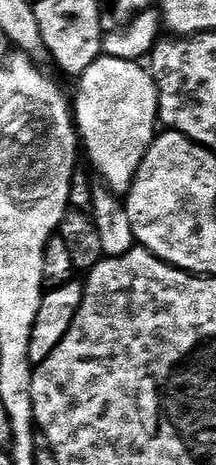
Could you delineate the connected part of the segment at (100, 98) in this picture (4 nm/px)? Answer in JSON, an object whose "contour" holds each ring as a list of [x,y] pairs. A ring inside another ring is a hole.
{"contour":[[[102,56],[94,60],[94,64],[86,68],[86,72],[79,74],[76,98],[74,94],[74,121],[83,153],[84,150],[88,153],[88,162],[96,169],[97,176],[104,181],[101,183],[117,196],[127,195],[134,176],[158,133],[158,88],[152,78],[151,69],[144,67],[143,70],[142,67],[140,62]]]}

